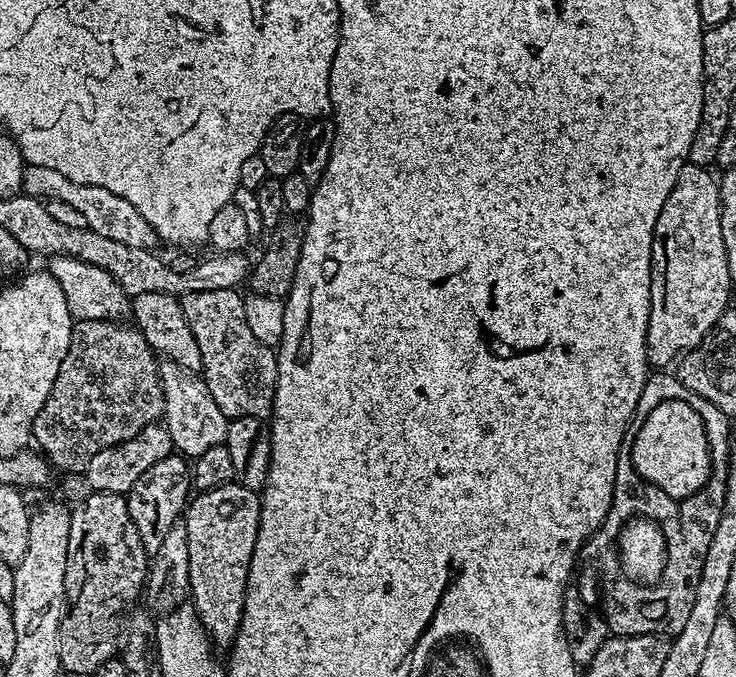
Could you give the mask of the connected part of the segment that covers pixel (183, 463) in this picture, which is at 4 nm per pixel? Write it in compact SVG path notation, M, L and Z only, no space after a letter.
M179 454L162 458L162 462L150 466L138 482L126 494L128 513L134 518L134 526L138 526L138 538L142 538L142 546L149 554L158 550L166 539L166 534L181 519L190 499L192 487L192 470L189 461Z

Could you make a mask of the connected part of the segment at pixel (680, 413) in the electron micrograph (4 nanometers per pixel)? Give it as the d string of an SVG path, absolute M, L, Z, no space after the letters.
M680 399L660 402L651 410L629 452L639 476L675 500L693 496L711 476L711 456L701 416Z

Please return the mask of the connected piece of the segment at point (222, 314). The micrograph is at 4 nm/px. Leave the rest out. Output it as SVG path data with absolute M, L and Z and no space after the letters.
M231 288L230 290L202 290L183 297L186 322L190 322L190 330L194 330L194 339L198 341L202 354L203 379L208 381L210 394L214 394L214 402L218 402L218 410L233 420L247 416L267 417L272 411L272 399L276 393L276 352L258 342L254 334L250 334L250 326L246 322L245 297Z

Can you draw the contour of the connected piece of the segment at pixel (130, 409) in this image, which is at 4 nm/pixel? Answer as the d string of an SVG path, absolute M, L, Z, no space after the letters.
M78 320L73 323L70 350L66 350L66 358L62 358L62 366L58 366L58 378L54 378L50 398L46 398L42 410L38 410L38 418L32 420L32 440L40 443L39 451L53 469L60 471L61 468L61 473L83 473L98 450L134 438L134 434L163 417L164 391L158 356L139 328L124 326L114 320Z

